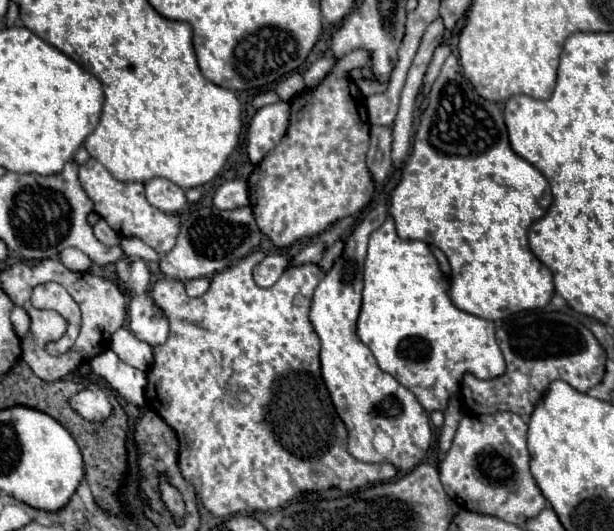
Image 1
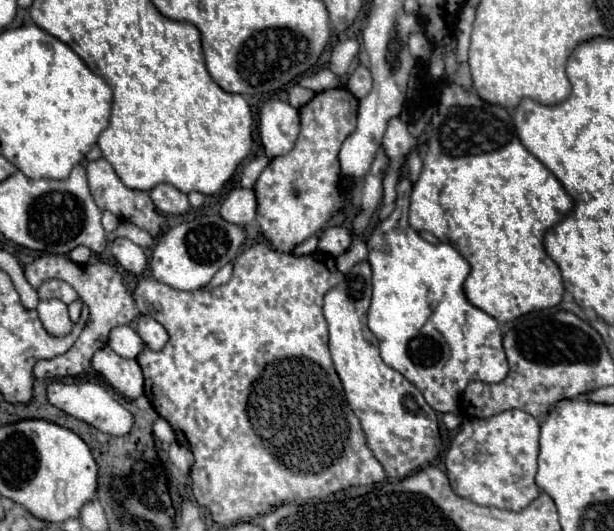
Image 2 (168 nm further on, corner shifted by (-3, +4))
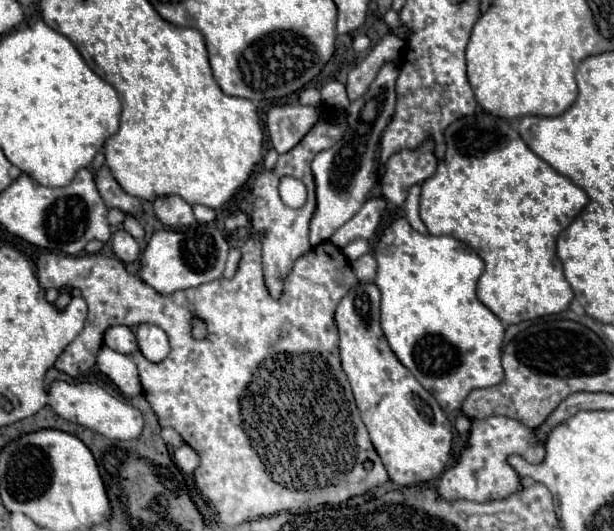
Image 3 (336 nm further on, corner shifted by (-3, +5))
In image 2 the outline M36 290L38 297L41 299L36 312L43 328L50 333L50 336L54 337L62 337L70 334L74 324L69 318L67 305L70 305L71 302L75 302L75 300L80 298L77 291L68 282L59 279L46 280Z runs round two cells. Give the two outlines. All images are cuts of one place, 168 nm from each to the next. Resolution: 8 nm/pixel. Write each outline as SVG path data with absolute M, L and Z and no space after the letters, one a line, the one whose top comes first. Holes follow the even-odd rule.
M51 279L42 282L40 286L36 288L38 297L41 300L44 299L58 299L62 300L64 304L70 305L71 302L75 302L79 297L77 291L73 289L68 282L64 282L59 279Z
M44 299L37 306L39 321L50 336L62 337L71 333L74 324L69 318L67 305L62 300Z

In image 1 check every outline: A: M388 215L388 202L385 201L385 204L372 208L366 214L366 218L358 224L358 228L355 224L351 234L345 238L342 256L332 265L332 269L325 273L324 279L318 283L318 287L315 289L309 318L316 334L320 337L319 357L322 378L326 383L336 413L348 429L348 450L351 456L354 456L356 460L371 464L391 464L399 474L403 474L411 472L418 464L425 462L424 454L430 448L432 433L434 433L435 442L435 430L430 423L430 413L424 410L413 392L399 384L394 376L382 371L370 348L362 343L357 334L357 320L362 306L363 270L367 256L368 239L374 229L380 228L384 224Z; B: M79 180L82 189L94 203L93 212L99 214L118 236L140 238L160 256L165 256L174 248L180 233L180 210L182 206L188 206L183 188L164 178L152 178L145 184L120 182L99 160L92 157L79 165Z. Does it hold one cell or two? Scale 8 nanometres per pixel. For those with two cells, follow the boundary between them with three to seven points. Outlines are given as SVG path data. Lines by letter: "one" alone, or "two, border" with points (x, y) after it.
A: one
B: two, border (145, 184), (145, 197), (153, 206), (169, 214), (179, 214)

